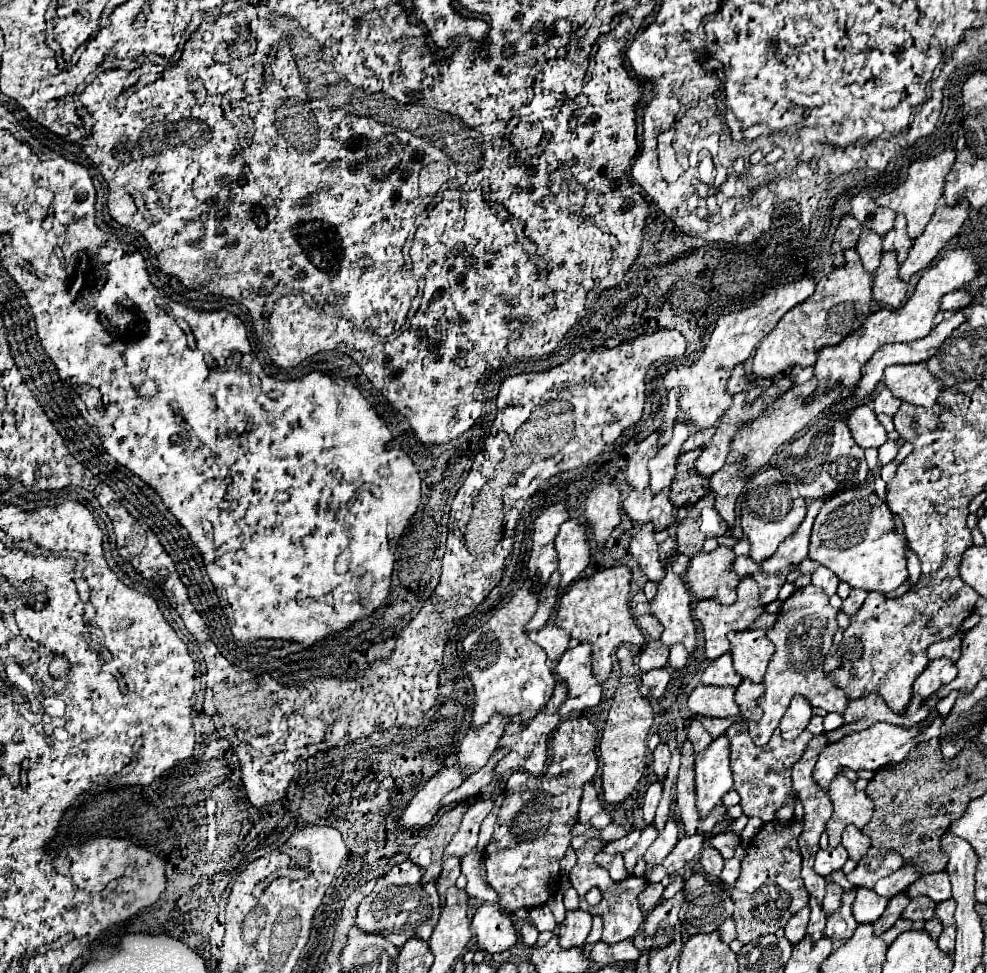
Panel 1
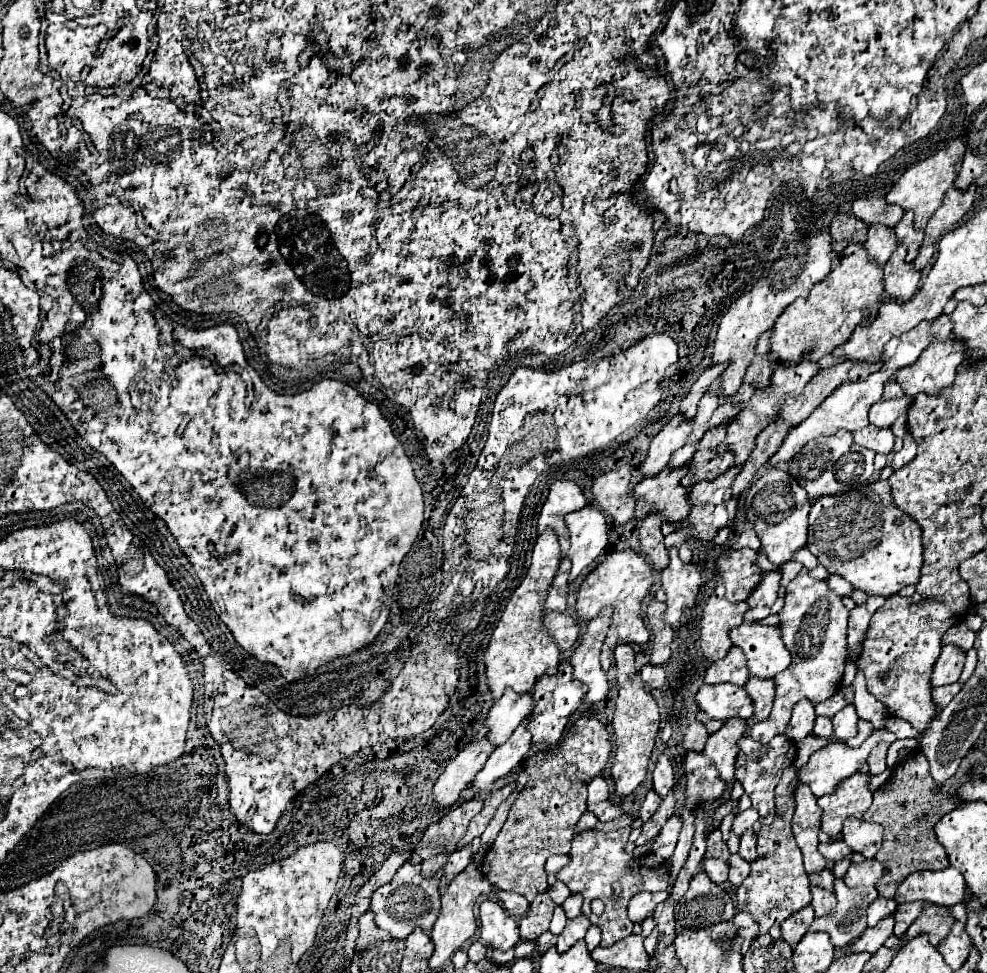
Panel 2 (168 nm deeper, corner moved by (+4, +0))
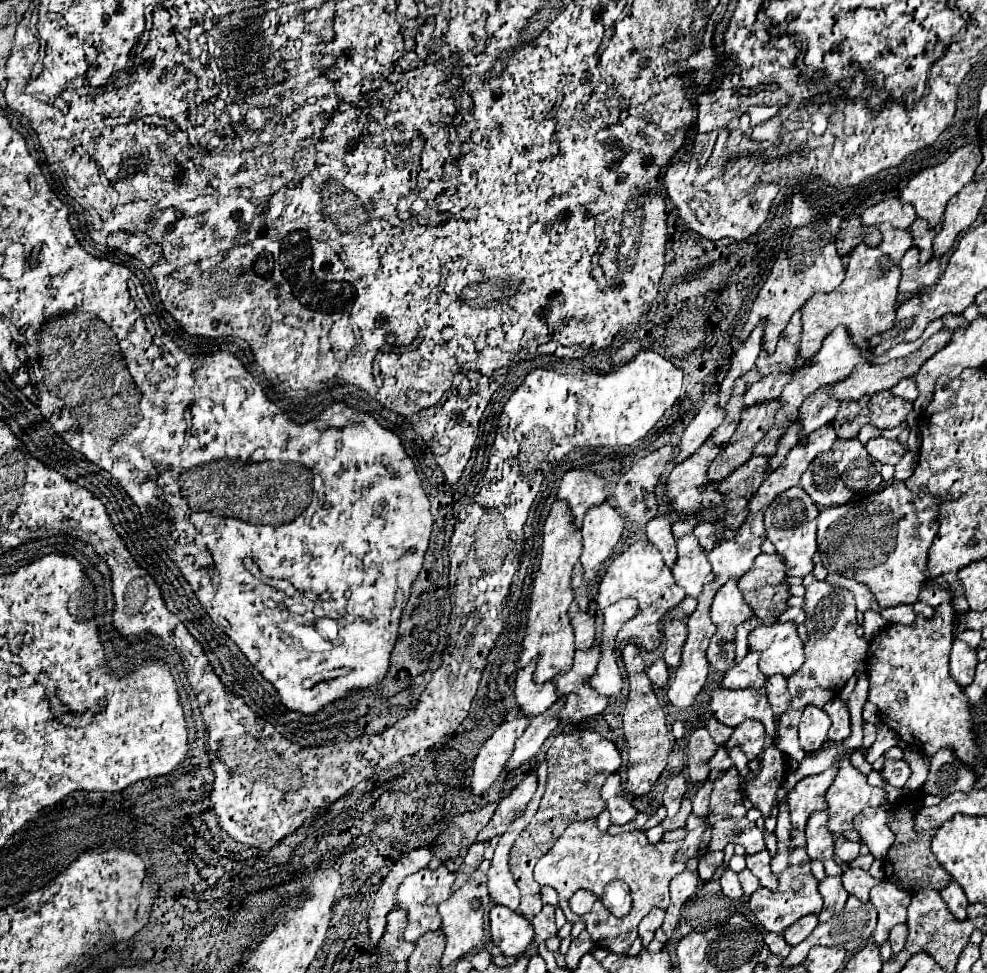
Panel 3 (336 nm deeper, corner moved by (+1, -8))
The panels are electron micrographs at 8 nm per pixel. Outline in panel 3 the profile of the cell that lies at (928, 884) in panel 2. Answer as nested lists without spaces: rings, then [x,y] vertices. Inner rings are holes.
[[[951,880],[939,894],[941,894],[941,898],[945,900],[949,912],[951,912],[957,920],[965,920],[965,918],[967,918],[965,908],[969,906],[969,902],[965,902],[965,892],[961,890],[961,886],[959,886],[955,880]]]

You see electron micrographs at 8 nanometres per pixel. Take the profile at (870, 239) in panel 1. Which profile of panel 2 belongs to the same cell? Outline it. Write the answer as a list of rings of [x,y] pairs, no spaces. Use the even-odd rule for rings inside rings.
[[[872,224],[864,246],[866,246],[870,258],[880,262],[880,266],[884,266],[898,246],[898,238],[894,234],[894,228],[886,228],[882,224]]]

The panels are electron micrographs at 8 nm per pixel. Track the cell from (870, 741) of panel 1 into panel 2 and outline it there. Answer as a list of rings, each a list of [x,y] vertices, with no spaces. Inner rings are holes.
[[[880,728],[880,730],[874,730],[874,734],[872,734],[870,738],[866,738],[866,742],[864,742],[860,748],[850,748],[850,746],[846,746],[844,742],[832,742],[832,744],[828,744],[826,748],[822,748],[822,750],[818,750],[818,752],[814,752],[814,754],[810,756],[808,764],[806,764],[804,768],[800,768],[796,780],[798,780],[798,784],[808,784],[814,796],[832,794],[834,788],[840,784],[840,780],[852,776],[852,774],[858,770],[858,762],[866,760],[868,754],[870,754],[870,750],[872,750],[876,744],[880,744],[880,742],[892,744],[894,740],[896,740],[896,736],[894,736],[892,732],[888,732],[886,728]]]

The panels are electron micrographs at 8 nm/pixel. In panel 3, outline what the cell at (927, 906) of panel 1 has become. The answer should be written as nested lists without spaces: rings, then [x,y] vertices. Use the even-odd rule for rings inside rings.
[[[897,924],[897,926],[891,930],[891,934],[889,934],[889,944],[891,944],[891,948],[893,948],[893,954],[897,954],[897,952],[905,946],[905,942],[907,942],[907,932],[909,932],[907,924]]]

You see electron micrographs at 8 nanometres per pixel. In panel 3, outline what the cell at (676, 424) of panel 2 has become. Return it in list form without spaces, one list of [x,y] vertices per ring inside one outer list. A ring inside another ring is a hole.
[[[711,394],[711,400],[699,408],[691,424],[683,430],[681,442],[677,444],[675,454],[673,454],[673,462],[675,464],[681,462],[689,458],[697,448],[701,448],[707,436],[723,422],[723,416],[725,416],[725,410],[717,408],[717,394]]]

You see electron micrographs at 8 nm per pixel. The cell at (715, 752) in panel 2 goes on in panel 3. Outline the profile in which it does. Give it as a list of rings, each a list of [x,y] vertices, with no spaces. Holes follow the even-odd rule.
[[[745,720],[743,724],[735,726],[733,734],[725,742],[725,750],[731,752],[733,748],[741,748],[749,760],[755,760],[761,750],[765,748],[765,728],[757,720]]]

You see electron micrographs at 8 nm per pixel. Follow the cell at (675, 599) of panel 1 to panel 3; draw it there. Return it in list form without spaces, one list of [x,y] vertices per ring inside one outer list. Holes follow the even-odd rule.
[[[693,534],[677,540],[677,564],[673,566],[673,576],[677,586],[691,598],[697,598],[701,588],[715,580],[707,556]]]

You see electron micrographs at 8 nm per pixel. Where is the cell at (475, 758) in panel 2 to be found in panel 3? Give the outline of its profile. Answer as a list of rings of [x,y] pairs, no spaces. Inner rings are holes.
[[[517,714],[511,722],[503,722],[489,740],[481,746],[479,754],[473,760],[473,774],[469,780],[469,792],[471,794],[483,794],[501,774],[507,758],[513,752],[515,740],[523,734],[527,728],[529,718],[523,714]]]

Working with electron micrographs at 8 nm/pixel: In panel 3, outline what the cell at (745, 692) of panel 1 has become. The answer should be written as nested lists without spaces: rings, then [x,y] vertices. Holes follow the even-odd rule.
[[[781,674],[767,678],[765,682],[767,700],[775,716],[781,716],[789,708],[789,692],[787,692],[787,680],[781,678]]]

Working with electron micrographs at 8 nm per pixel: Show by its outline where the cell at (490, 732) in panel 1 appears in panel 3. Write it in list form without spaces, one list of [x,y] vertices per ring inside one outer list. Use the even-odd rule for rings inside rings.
[[[525,666],[523,670],[517,672],[515,702],[517,702],[521,714],[525,714],[527,718],[533,718],[537,714],[543,714],[553,702],[557,702],[555,686],[553,686],[553,682],[535,684],[533,666]]]

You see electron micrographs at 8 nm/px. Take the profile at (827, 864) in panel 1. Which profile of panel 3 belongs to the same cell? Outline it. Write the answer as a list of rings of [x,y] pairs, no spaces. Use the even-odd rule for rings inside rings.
[[[845,838],[835,840],[835,858],[843,864],[849,864],[853,858],[859,856],[859,842],[849,842]]]

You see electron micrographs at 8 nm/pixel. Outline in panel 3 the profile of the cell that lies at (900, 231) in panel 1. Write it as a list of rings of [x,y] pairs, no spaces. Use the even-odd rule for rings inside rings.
[[[917,218],[917,220],[911,224],[909,232],[911,232],[911,236],[913,236],[913,244],[919,248],[919,264],[923,266],[923,264],[927,264],[927,262],[931,260],[931,254],[933,254],[933,252],[931,252],[931,242],[933,242],[933,238],[937,236],[939,226],[937,226],[937,228],[929,228],[925,220]]]

